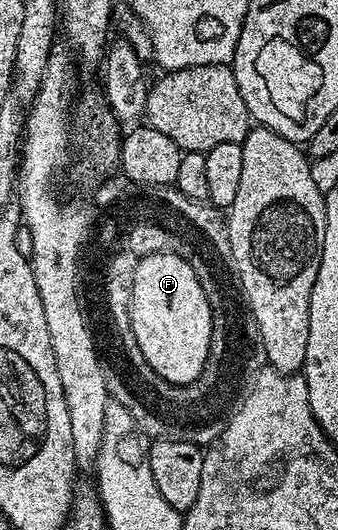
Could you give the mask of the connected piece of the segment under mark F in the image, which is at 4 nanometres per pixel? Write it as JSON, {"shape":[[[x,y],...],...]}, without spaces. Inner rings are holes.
{"shape":[[[149,254],[136,264],[136,280],[131,302],[131,330],[144,358],[164,378],[176,386],[197,383],[210,360],[212,312],[208,296],[192,272],[192,264],[175,254]]]}

